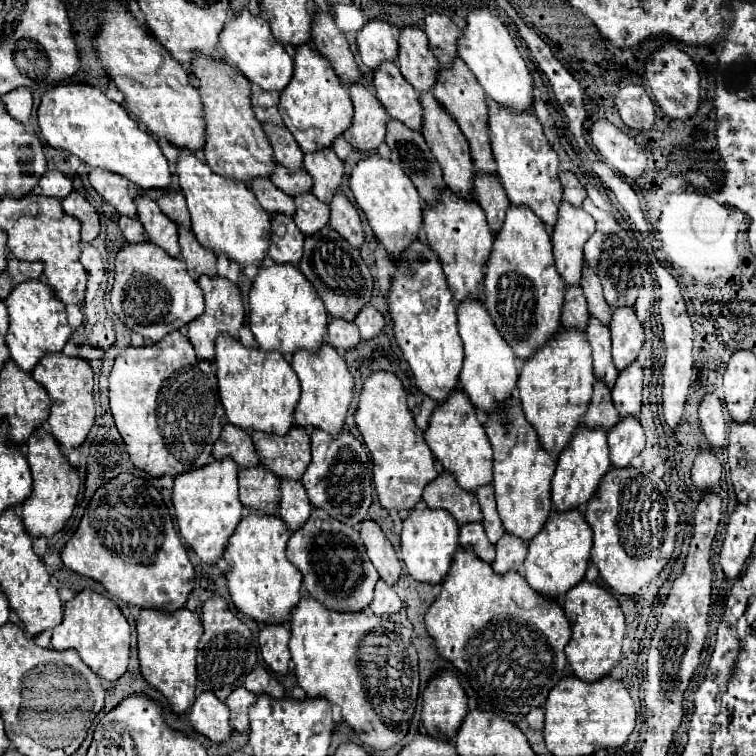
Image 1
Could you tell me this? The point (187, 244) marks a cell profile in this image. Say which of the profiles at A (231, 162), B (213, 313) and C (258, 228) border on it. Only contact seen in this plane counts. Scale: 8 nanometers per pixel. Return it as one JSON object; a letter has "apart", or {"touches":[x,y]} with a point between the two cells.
{"A":"apart","B":{"touches":[205,275]},"C":{"touches":[201,243]}}

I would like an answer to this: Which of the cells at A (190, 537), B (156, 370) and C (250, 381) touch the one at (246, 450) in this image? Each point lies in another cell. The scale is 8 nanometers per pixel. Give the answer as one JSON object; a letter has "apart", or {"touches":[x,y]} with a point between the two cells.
{"A":{"touches":[229,459]},"B":{"touches":[217,440]},"C":{"touches":[237,426]}}

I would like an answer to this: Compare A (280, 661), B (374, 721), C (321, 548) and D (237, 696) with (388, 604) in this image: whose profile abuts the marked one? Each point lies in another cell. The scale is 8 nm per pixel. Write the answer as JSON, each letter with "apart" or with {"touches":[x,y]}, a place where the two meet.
{"A":"apart","B":{"touches":[377,614]},"C":{"touches":[373,592]},"D":"apart"}

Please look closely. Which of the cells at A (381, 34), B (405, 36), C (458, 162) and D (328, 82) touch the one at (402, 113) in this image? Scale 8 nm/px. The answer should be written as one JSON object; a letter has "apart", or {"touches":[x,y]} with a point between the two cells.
{"A":{"touches":[382,62]},"B":{"touches":[405,78]},"C":{"touches":[421,111]},"D":"apart"}

